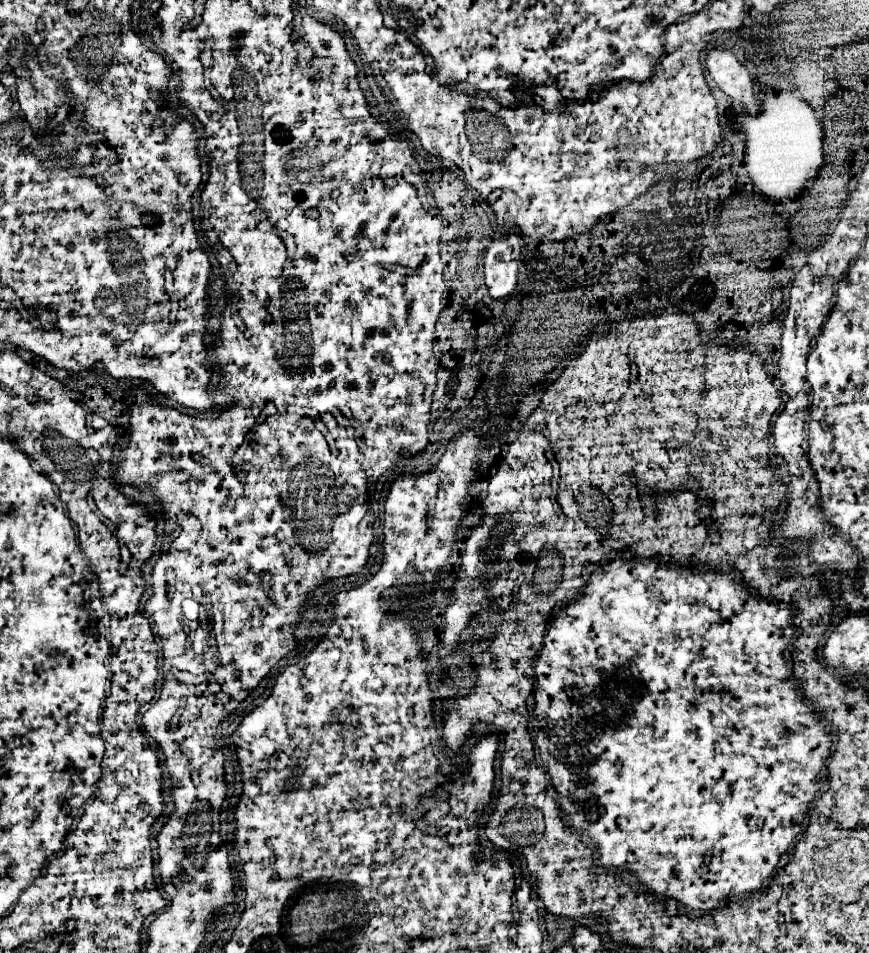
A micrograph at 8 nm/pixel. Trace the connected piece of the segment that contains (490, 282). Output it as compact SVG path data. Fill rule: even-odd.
M516 234L494 238L484 258L484 278L488 292L494 300L500 300L514 292L520 268L522 240Z

